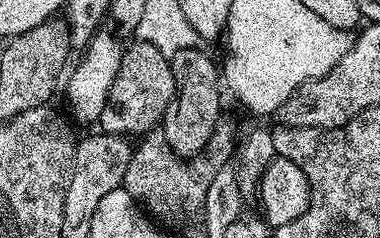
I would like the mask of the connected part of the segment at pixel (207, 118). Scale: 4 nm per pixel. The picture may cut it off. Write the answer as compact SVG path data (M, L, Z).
M201 47L180 50L169 57L174 79L174 100L162 115L160 130L168 142L171 152L180 158L194 158L205 153L214 129L220 123L218 117L218 84L220 88L220 68L212 57L201 52Z

